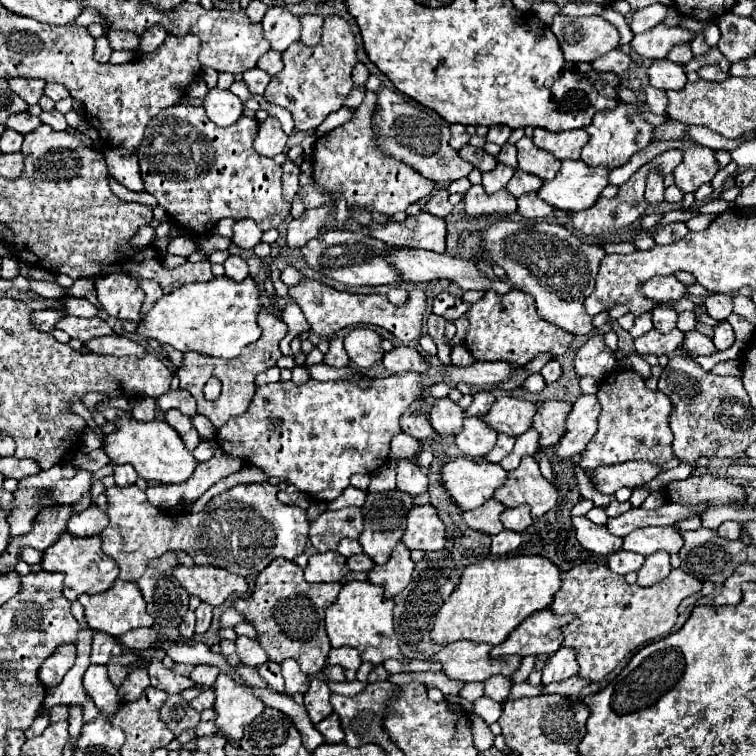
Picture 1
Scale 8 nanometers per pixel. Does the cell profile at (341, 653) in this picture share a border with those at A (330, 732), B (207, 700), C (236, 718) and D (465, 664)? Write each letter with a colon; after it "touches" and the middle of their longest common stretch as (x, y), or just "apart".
A: apart
B: apart
C: apart
D: apart

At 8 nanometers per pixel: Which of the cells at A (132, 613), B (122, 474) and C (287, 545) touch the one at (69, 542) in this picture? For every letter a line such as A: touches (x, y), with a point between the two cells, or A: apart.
A: touches (97, 592)
B: apart
C: touches (109, 555)

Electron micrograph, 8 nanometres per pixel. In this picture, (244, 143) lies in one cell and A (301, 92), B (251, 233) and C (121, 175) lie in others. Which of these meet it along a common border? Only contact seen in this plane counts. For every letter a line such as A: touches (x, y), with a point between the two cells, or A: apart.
A: apart
B: touches (252, 221)
C: touches (138, 167)

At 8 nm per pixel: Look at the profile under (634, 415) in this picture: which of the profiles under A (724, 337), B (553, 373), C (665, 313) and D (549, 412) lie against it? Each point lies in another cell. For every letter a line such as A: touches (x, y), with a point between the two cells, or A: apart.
A: apart
B: apart
C: apart
D: apart

